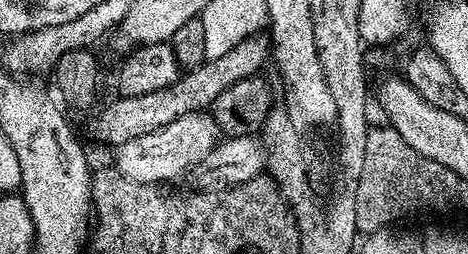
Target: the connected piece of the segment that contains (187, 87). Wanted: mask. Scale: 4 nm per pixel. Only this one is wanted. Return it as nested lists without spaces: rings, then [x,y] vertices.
[[[247,34],[228,50],[228,54],[220,54],[220,58],[215,60],[205,59],[195,68],[183,71],[178,80],[172,82],[172,86],[164,86],[164,90],[135,96],[119,95],[118,100],[104,105],[98,116],[98,136],[106,144],[120,146],[124,142],[132,142],[132,138],[140,138],[140,134],[152,134],[152,130],[160,130],[160,126],[168,126],[168,122],[176,122],[176,118],[182,118],[184,114],[206,112],[216,98],[228,90],[228,86],[236,86],[236,82],[244,78],[259,75],[271,56],[269,35]]]

